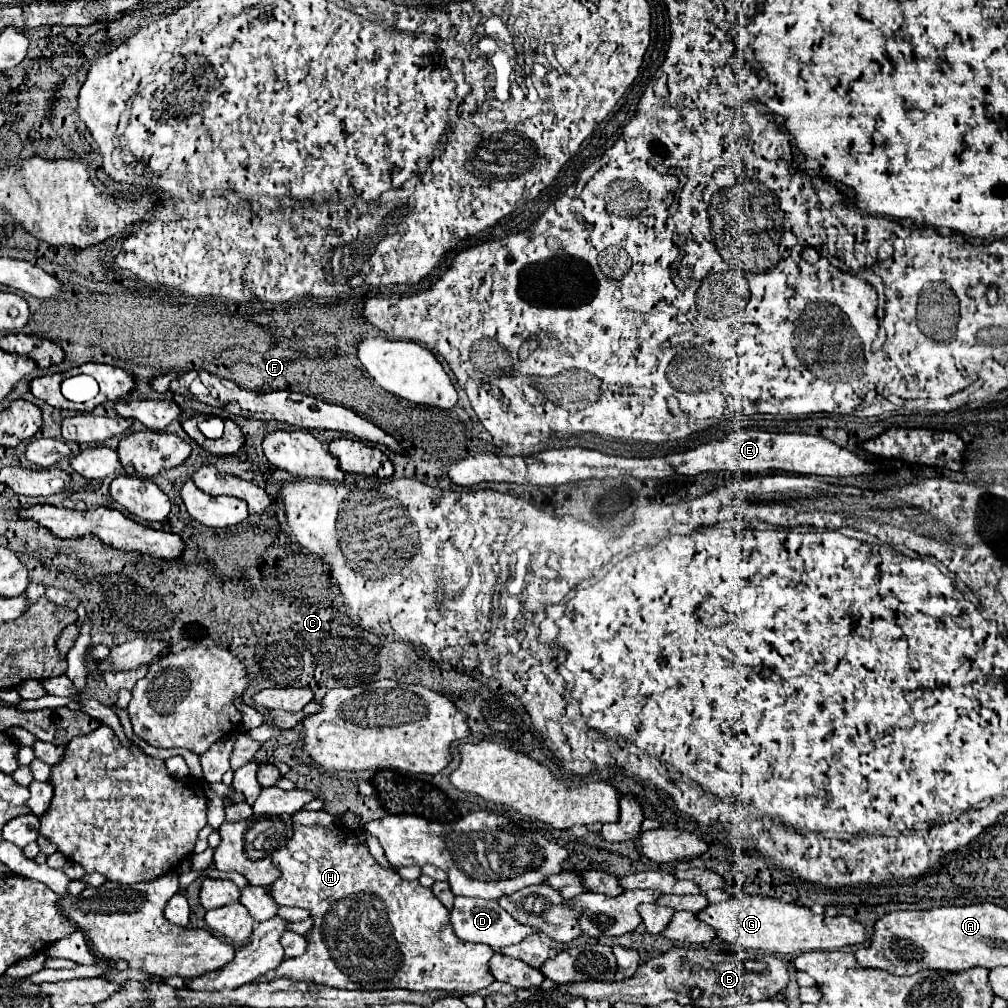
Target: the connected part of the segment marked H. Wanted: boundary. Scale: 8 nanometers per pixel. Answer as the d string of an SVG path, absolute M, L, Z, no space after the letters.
M298 826L292 834L292 838L288 840L288 844L278 850L272 860L276 862L276 866L282 870L282 876L272 884L274 888L274 902L278 902L278 906L298 906L298 908L306 908L314 920L314 926L308 930L306 934L306 940L308 940L308 948L302 956L298 958L288 958L284 960L278 968L276 968L276 976L278 978L296 978L296 980L312 980L312 982L320 982L320 984L326 984L326 986L332 986L332 988L346 988L346 990L384 990L384 988L406 988L406 990L420 990L420 992L426 992L426 990L448 990L448 992L466 992L466 994L474 994L474 992L480 992L484 988L488 988L494 978L488 970L488 960L494 956L494 950L490 946L484 946L484 944L474 944L474 942L464 942L460 938L456 938L456 934L452 934L452 926L448 922L448 910L438 902L438 898L432 894L430 888L424 888L420 886L418 880L410 882L410 880L404 880L400 878L400 874L396 870L390 870L390 868L384 868L380 866L368 852L368 846L366 844L360 844L356 840L356 834L352 830L348 830L348 834L344 832L348 828L340 828L340 826L334 826L334 828L322 828L322 826Z

